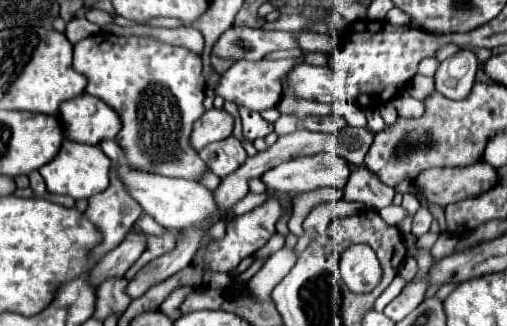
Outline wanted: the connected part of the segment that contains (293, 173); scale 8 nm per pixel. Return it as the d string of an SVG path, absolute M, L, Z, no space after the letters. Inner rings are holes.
M317 153L285 161L263 173L261 181L275 191L297 195L319 187L343 189L349 173L351 165L345 159L331 153Z

